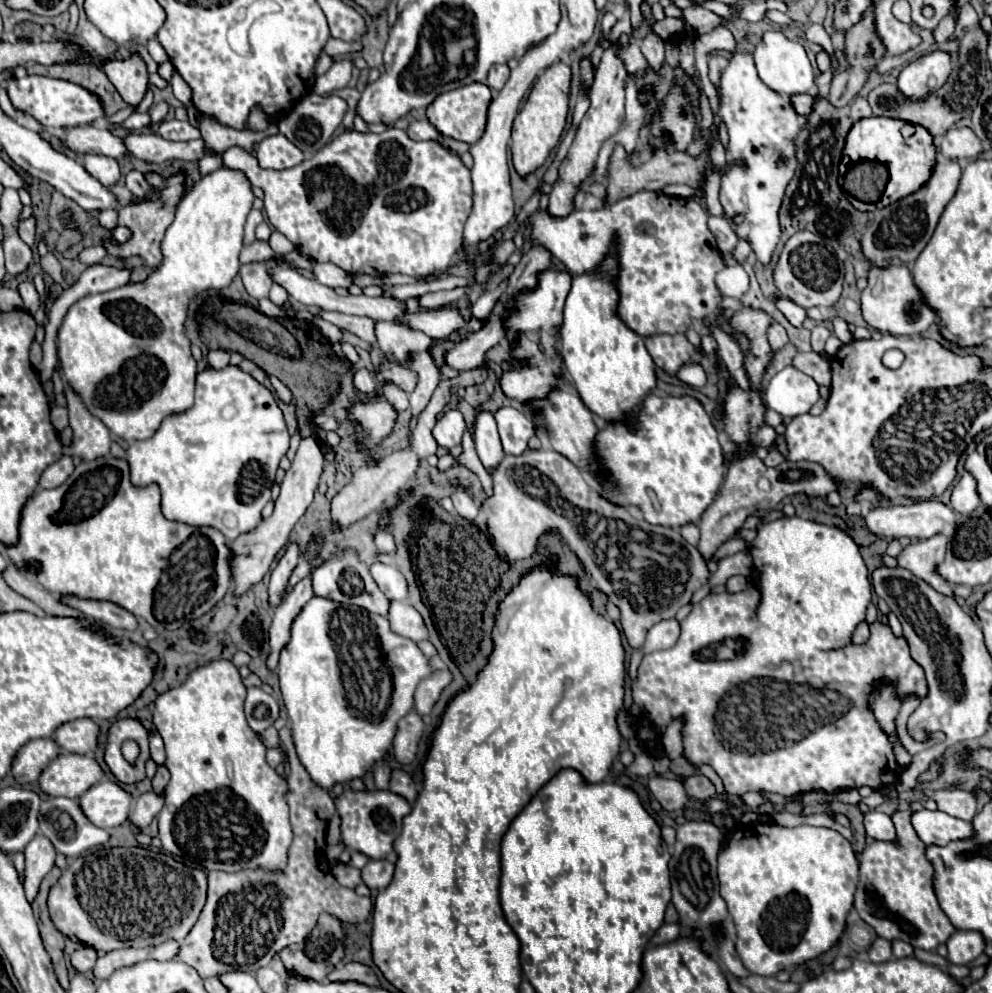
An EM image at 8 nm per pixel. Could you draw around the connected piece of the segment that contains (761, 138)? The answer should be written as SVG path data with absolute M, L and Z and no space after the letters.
M736 53L730 59L728 69L722 73L722 103L718 115L726 121L728 129L732 129L728 153L734 161L746 161L746 169L736 163L722 177L720 203L724 207L724 217L730 219L736 213L744 215L744 223L732 227L738 237L752 243L752 251L758 261L766 265L780 239L778 209L782 205L788 179L792 179L792 171L796 169L794 137L800 129L800 117L792 111L786 95L780 95L764 85L750 53Z

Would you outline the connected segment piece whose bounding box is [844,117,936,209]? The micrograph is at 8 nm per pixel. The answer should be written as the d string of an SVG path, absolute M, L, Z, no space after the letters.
M868 117L860 119L852 125L852 129L846 135L844 153L856 163L856 161L878 161L888 167L888 183L885 191L878 202L874 205L881 209L888 206L888 199L891 203L902 199L904 195L910 195L912 191L918 191L926 181L928 175L932 175L932 167L936 161L936 147L932 143L932 135L924 131L924 127L915 125L916 132L910 137L902 137L900 133L900 121L890 117Z

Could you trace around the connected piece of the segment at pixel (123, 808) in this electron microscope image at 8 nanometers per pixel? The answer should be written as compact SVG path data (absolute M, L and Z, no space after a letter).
M100 781L80 797L80 807L88 819L102 829L122 825L130 817L132 795L116 781Z

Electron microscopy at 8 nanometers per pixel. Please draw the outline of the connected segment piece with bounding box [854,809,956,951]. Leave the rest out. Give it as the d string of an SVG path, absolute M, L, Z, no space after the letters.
M896 811L892 821L896 825L898 841L874 841L860 855L860 881L854 893L854 907L862 921L866 921L884 939L902 939L912 947L936 951L956 931L950 919L938 905L932 887L932 863L924 855L924 843L910 823L912 811Z

